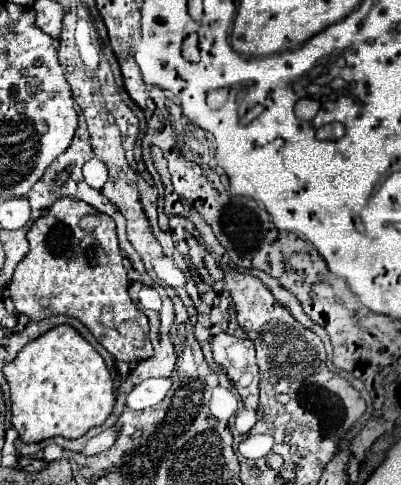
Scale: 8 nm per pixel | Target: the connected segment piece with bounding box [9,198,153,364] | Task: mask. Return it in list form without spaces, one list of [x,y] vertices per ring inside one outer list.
[[[59,198],[55,204],[47,208],[43,216],[39,216],[27,232],[29,252],[17,264],[13,278],[9,282],[9,292],[13,306],[19,314],[25,314],[33,320],[43,320],[53,314],[67,314],[81,320],[89,332],[107,348],[115,360],[123,360],[129,364],[137,364],[143,358],[153,354],[149,342],[149,322],[147,316],[135,306],[129,298],[129,280],[125,268],[125,256],[119,250],[115,222],[111,216],[95,210],[85,202],[77,202],[73,198]]]

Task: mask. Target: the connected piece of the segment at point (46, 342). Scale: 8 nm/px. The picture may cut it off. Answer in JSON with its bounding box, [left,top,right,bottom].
[3,324,117,442]

